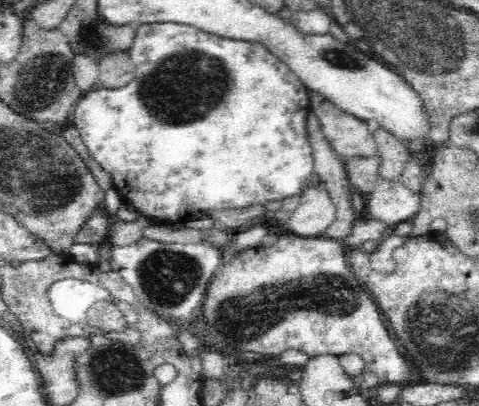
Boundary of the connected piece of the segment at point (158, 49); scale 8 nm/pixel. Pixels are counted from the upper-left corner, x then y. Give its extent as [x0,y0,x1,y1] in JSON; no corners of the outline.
[73,23,315,227]

